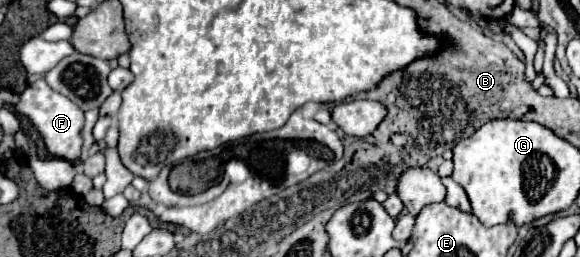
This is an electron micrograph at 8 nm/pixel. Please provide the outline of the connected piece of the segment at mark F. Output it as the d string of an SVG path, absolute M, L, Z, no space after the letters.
M36 80L36 82L28 84L28 88L20 94L20 102L16 104L16 110L30 118L30 122L36 126L36 130L44 138L46 148L48 148L50 154L54 154L58 158L66 158L70 162L80 158L82 128L84 128L84 110L80 106L72 104L72 100L68 100L60 92L52 90L46 84L46 80Z

